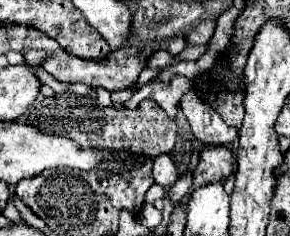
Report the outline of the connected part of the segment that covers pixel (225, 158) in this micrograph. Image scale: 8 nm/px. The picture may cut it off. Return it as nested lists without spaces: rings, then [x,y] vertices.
[[[205,148],[201,154],[199,154],[199,164],[197,168],[193,170],[193,184],[189,188],[189,194],[181,200],[181,206],[183,210],[187,208],[189,204],[189,198],[191,198],[191,192],[199,186],[205,186],[205,184],[211,184],[211,182],[221,182],[223,178],[227,178],[229,174],[233,174],[233,154],[229,148]]]

